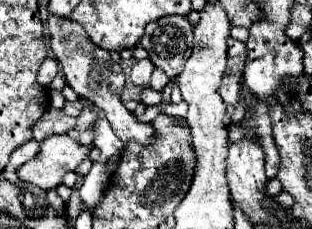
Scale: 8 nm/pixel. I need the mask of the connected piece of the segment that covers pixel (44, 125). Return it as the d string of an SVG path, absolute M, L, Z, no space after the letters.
M49 107L47 113L43 113L43 117L39 119L39 125L35 125L33 129L33 139L35 141L43 141L51 135L57 135L57 133L67 133L69 129L75 127L75 121L73 117L65 115L63 109L55 109L55 107Z

